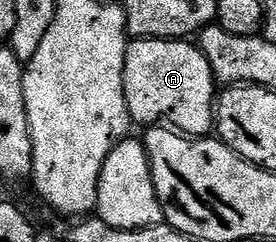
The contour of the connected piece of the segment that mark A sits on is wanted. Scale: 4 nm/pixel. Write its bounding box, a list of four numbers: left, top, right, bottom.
[125,39,217,138]

